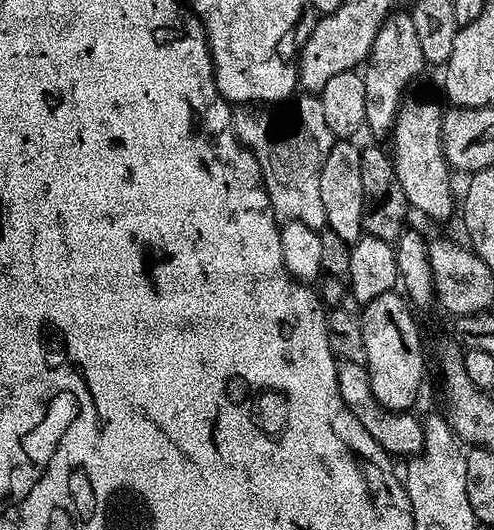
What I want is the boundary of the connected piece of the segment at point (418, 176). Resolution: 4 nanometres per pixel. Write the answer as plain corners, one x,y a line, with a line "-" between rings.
407,99
398,111
392,133
392,161
400,190
404,190
407,205
430,220
446,220
456,212
456,196
454,200
454,188
450,185
452,169
442,149
443,115
443,105
434,100

